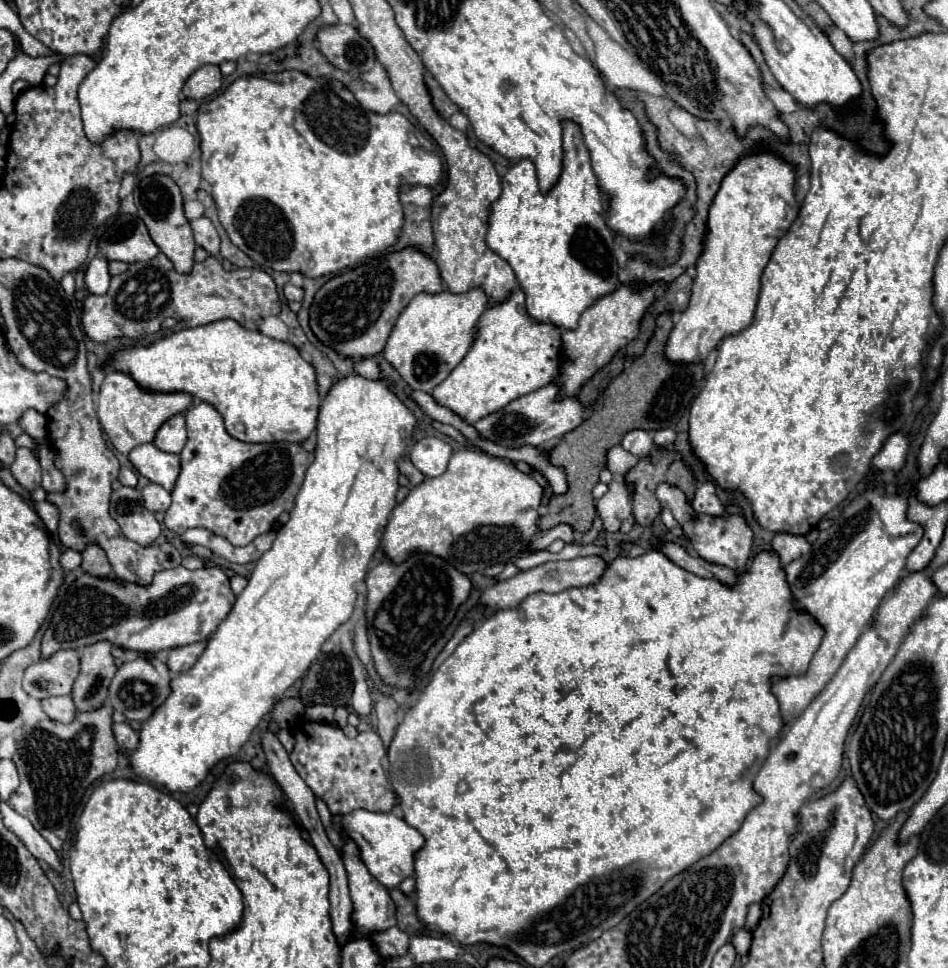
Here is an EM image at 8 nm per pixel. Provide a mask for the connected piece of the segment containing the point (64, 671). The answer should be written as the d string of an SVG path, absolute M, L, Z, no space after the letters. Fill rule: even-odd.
M61 649L47 659L29 665L23 677L23 689L35 699L71 695L79 675L79 655L75 649Z

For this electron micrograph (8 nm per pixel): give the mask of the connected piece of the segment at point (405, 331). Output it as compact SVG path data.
M473 287L467 293L451 293L451 291L441 291L435 295L421 293L411 299L411 303L403 309L399 315L393 333L383 349L383 357L401 373L401 377L419 391L433 391L457 365L459 361L467 355L471 349L475 335L477 335L477 321L483 315L483 311L489 307L489 297L481 287Z

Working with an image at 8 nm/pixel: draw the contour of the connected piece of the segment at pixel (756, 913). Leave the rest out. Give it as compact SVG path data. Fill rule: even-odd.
M751 905L749 907L749 913L747 913L747 923L745 923L745 929L747 931L753 931L759 923L759 917L761 917L761 905Z

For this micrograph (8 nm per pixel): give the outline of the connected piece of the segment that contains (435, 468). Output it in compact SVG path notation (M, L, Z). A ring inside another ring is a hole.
M423 437L415 443L415 447L409 453L411 463L427 477L437 477L445 473L445 467L453 455L453 449L449 443L437 437Z

